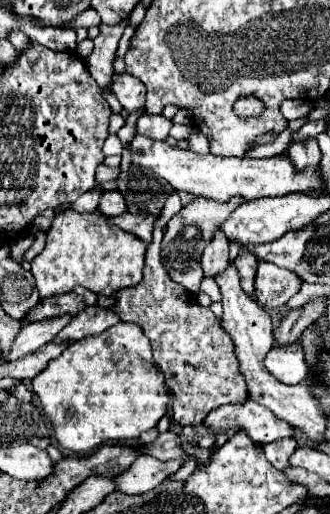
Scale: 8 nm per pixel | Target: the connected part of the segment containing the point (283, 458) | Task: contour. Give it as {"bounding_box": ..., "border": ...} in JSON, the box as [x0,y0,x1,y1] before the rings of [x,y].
{"bounding_box":[263,437,297,469],"border":[[[283,437],[283,441],[273,441],[271,445],[263,445],[263,453],[267,461],[277,469],[289,467],[289,457],[295,449],[297,449],[297,441],[293,437]]]}

